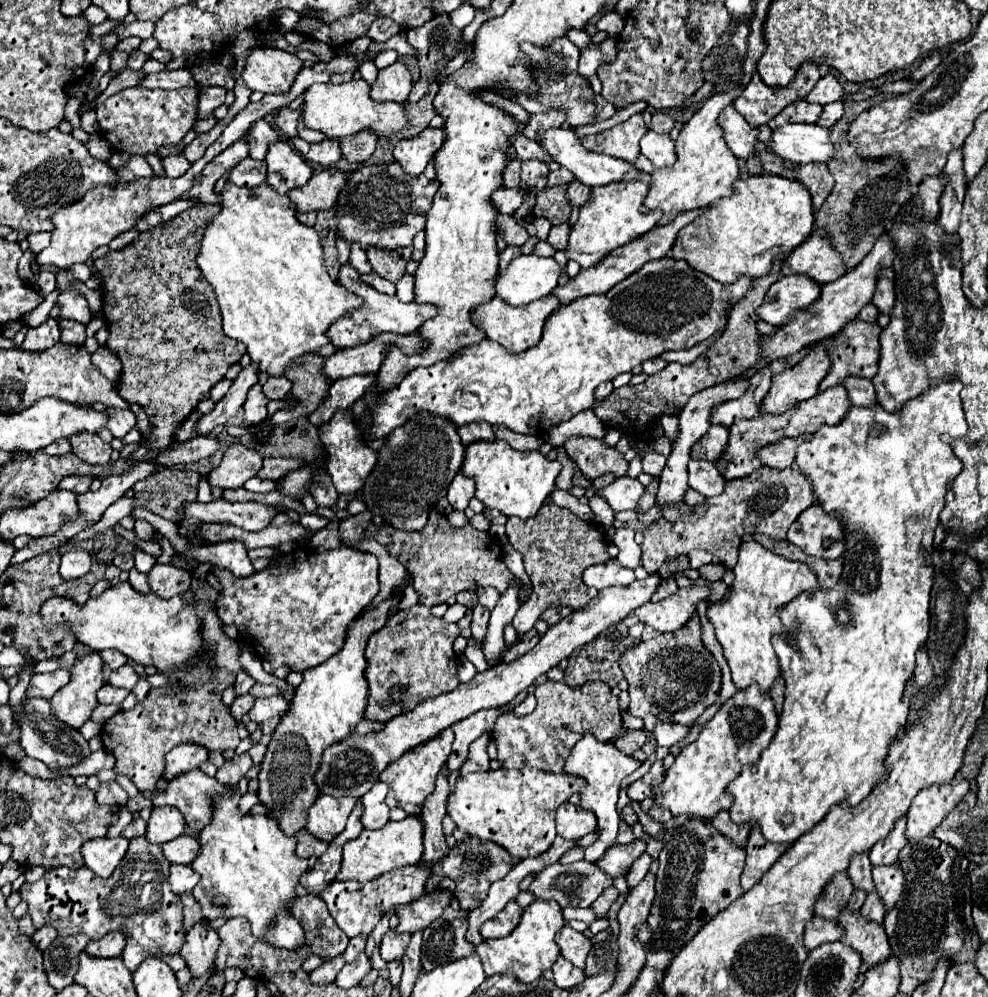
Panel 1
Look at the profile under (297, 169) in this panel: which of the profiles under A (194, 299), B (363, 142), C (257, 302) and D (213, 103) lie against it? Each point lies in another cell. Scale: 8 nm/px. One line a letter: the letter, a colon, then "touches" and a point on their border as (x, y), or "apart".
A: apart
B: apart
C: touches (275, 189)
D: apart

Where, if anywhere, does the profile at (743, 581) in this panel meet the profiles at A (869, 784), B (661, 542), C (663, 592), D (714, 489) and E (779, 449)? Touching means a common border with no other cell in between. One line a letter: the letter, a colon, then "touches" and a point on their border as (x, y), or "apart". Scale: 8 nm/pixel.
A: touches (787, 630)
B: touches (738, 555)
C: apart
D: apart
E: apart

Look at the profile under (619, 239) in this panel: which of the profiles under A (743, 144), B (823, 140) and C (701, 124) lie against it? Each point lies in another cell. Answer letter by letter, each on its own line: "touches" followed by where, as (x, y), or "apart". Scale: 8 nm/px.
A: apart
B: apart
C: touches (652, 208)

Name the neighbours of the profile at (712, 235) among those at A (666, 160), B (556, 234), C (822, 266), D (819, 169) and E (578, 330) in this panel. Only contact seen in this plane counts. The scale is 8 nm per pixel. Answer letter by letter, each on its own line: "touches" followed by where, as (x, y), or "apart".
A: apart
B: apart
C: touches (801, 243)
D: touches (808, 191)
E: touches (708, 274)

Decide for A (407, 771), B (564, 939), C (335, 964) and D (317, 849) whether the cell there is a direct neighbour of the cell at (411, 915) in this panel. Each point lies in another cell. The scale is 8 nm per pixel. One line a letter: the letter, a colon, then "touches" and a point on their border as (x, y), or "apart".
A: apart
B: apart
C: apart
D: apart

